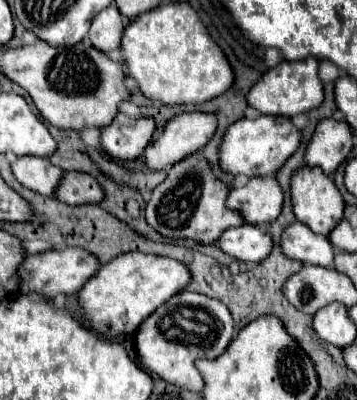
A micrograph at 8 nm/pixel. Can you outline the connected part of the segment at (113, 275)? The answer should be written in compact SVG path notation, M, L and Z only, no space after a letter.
M129 251L103 265L95 277L91 277L79 291L79 303L85 307L89 327L105 339L133 333L141 321L145 321L155 309L159 309L169 297L183 291L189 285L187 267L165 255L151 255L141 251Z

